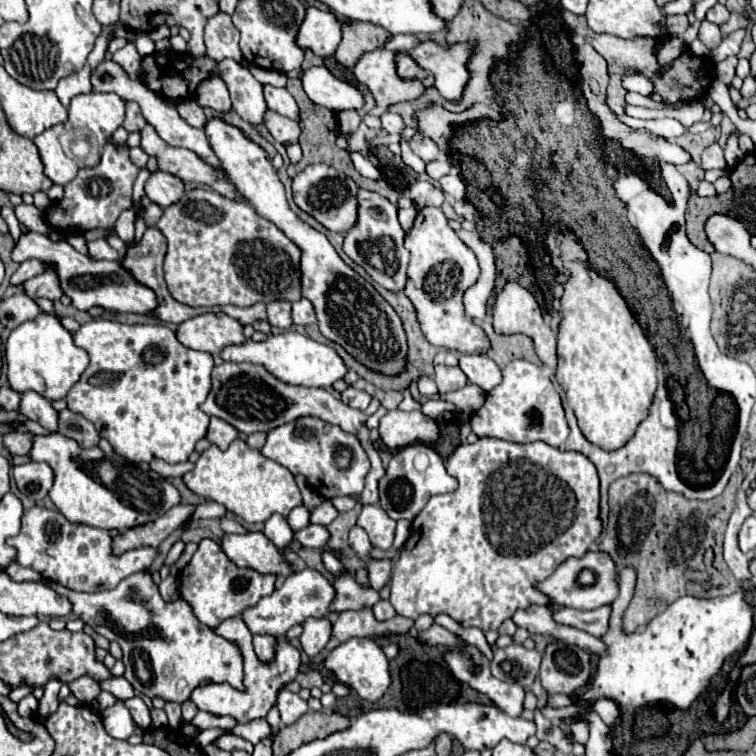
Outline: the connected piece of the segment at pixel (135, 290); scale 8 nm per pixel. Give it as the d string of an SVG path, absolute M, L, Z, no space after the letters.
M25 232L15 242L15 248L11 250L11 258L17 264L27 262L27 260L39 260L45 266L49 266L59 276L59 284L61 284L63 294L71 298L71 304L77 310L101 306L101 308L115 310L115 312L145 314L157 306L155 292L137 284L133 280L133 276L125 268L121 268L119 261L93 260L93 258L77 252L65 240L55 242L49 236L43 236L37 232Z

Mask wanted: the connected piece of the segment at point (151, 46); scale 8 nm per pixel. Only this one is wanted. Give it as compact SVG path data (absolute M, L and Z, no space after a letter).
M141 34L135 38L135 48L145 58L145 56L151 56L155 52L155 42L151 40L149 34Z

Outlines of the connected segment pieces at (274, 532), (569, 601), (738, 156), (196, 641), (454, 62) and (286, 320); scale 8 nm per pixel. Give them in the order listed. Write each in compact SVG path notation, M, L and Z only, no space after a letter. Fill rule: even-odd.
M271 516L265 524L269 524L269 538L273 544L279 544L279 548L291 544L293 530L289 528L289 524L283 516Z
M587 552L583 558L569 558L565 560L545 582L537 584L541 592L545 592L551 598L551 604L563 604L579 610L593 610L603 604L611 604L617 598L617 568L605 552ZM583 568L589 568L595 572L595 584L591 586L581 586L577 582L577 576Z
M738 134L731 135L723 148L726 163L731 167L734 167L745 156L738 146L738 138Z
M13 562L5 570L15 582L39 580L55 588L59 594L67 596L73 602L73 614L77 614L85 624L107 640L115 640L123 650L125 678L135 688L135 692L165 702L183 704L189 700L193 688L201 684L229 684L237 690L243 686L243 656L231 640L217 636L215 630L201 624L193 616L193 608L185 604L183 598L175 602L165 602L159 594L157 584L149 572L135 572L117 584L113 590L103 592L75 592L63 588L57 582L43 580L35 570L23 568Z
M423 42L411 50L417 64L435 76L435 86L447 100L459 100L469 78L465 62L469 44L455 44L449 50L445 42Z
M269 302L267 304L267 320L271 326L287 330L291 328L291 304L289 302Z

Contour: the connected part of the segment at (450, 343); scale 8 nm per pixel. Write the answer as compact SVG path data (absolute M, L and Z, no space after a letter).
M423 208L417 212L415 224L405 238L405 248L411 252L411 262L407 272L409 280L403 292L417 310L417 320L425 338L435 346L461 354L487 352L489 340L485 332L465 316L461 302L463 292L479 278L479 264L471 248L467 248L455 230L451 230L441 208Z

